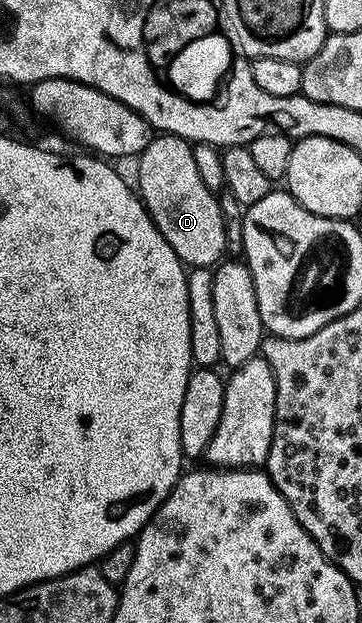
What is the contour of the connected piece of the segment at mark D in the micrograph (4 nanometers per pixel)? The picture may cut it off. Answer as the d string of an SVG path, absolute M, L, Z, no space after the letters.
M171 133L152 136L151 142L144 147L143 152L137 158L139 164L139 185L137 192L140 201L151 216L151 222L161 231L165 243L173 247L177 259L184 266L205 269L215 267L224 260L223 252L227 249L227 229L223 226L223 209L219 206L217 198L211 194L209 186L203 182L203 173L191 154L192 142L175 137Z

